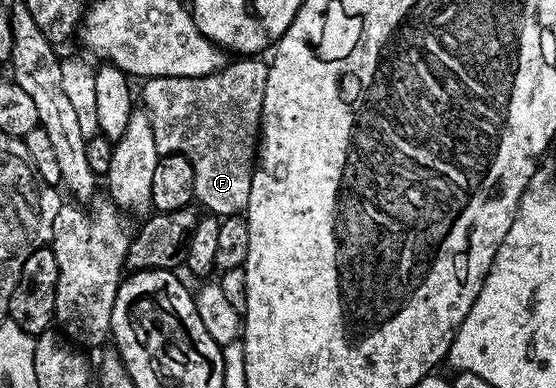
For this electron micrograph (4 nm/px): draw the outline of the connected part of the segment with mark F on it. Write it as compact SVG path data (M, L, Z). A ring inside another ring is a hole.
M240 58L237 64L198 78L154 76L143 81L142 106L150 114L154 146L161 156L185 156L194 166L195 203L221 218L239 216L248 207L269 65L267 59L260 59L264 58Z

